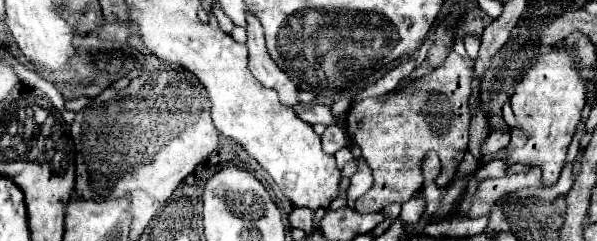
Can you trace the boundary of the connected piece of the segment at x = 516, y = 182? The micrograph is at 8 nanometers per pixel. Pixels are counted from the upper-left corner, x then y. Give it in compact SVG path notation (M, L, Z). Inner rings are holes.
M538 168L531 169L527 173L522 174L512 174L506 175L500 178L488 178L483 180L483 182L479 182L479 186L477 186L477 190L473 192L473 198L471 198L471 204L469 204L469 212L467 212L467 216L469 218L479 218L479 216L483 216L483 214L487 214L489 210L491 210L491 206L499 200L503 195L509 192L515 192L518 189L526 188L526 187L534 187L534 188L542 188L540 187L540 183L543 184L541 180L541 172Z

